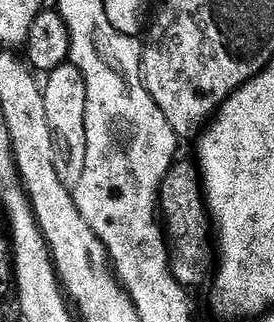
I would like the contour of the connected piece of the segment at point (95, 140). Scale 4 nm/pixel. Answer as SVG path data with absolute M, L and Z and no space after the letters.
M112 24L107 27L107 58L103 58L103 88L85 88L85 99L87 153L81 162L83 177L80 178L79 185L74 185L73 188L75 205L98 236L107 236L103 244L107 247L107 252L115 252L115 256L119 256L119 265L115 268L123 268L120 276L127 276L127 281L123 284L131 284L131 288L135 288L132 296L139 296L136 304L155 304L159 296L167 300L171 292L179 296L183 285L180 284L179 277L171 272L169 240L161 227L157 205L159 185L176 163L175 147L181 144L181 140L176 136L173 126L165 122L165 114L157 110L157 102L153 102L149 90L143 85L143 44L138 39L121 34Z

